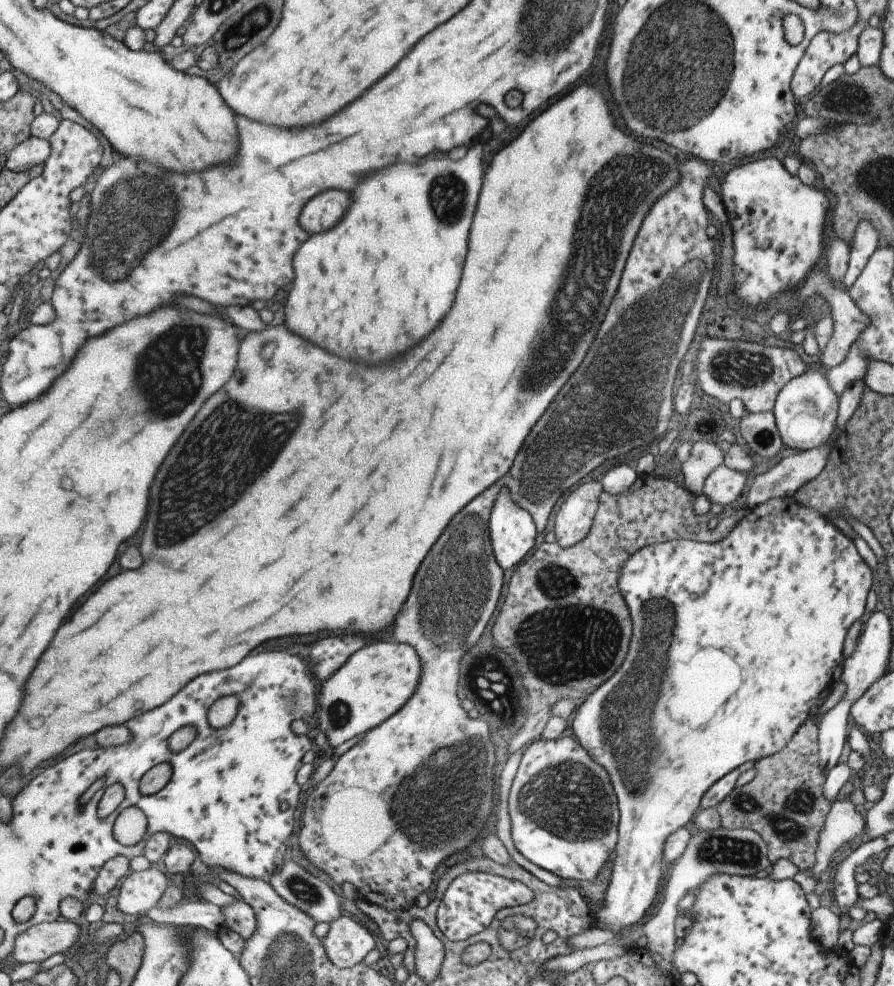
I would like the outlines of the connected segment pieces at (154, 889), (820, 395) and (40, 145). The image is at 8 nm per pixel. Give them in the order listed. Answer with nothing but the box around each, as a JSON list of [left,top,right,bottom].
[[117,868,169,916],[771,362,838,451],[7,137,52,170]]

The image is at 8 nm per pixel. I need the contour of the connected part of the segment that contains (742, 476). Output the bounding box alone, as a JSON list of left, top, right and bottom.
[702,464,749,504]

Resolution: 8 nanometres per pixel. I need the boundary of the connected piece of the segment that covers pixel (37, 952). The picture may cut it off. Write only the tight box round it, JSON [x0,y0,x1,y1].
[13,921,82,964]

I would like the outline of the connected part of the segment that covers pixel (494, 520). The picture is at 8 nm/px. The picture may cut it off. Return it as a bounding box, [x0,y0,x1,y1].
[488,489,537,571]

